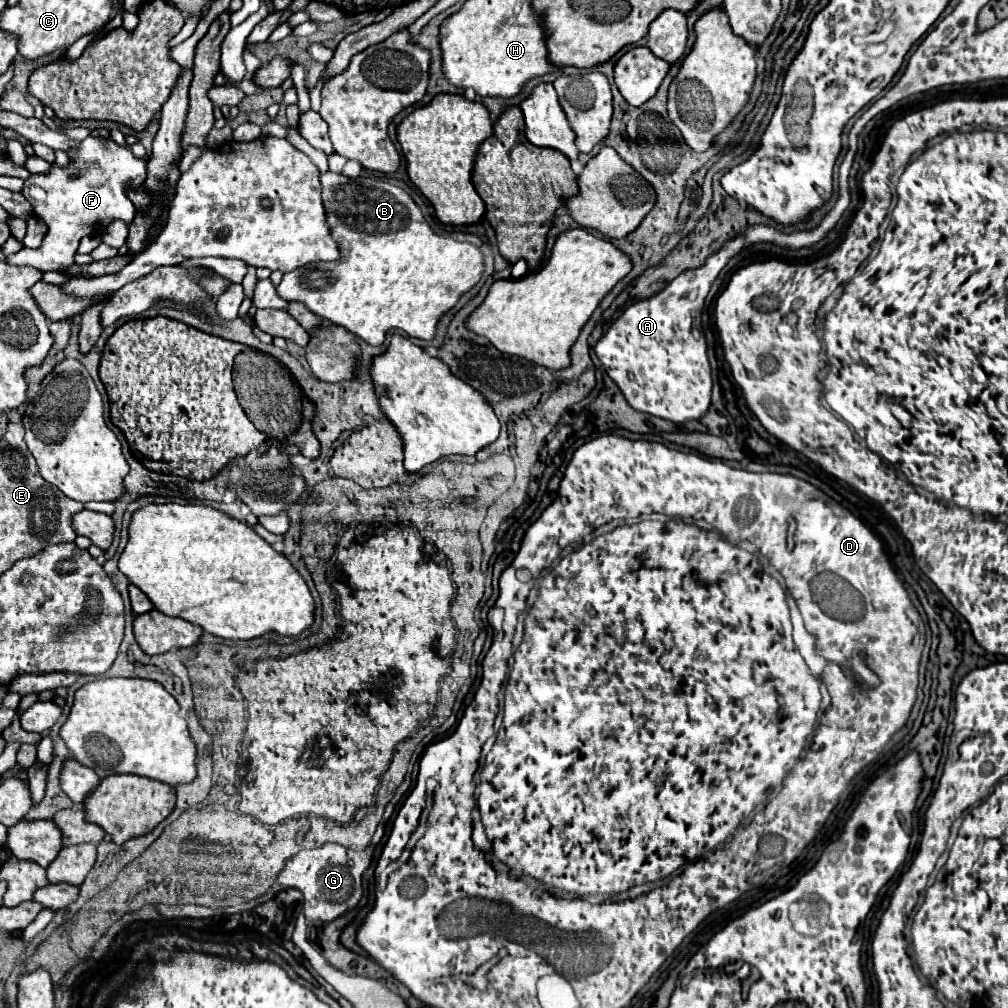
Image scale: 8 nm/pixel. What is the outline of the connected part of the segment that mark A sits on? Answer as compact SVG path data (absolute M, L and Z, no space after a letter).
M841 171L839 177L839 199L831 209L831 213L821 221L821 225L815 231L797 231L793 235L783 235L775 227L755 225L753 229L749 229L747 237L737 237L733 241L727 241L725 249L709 257L703 267L681 273L665 287L665 291L657 293L651 299L639 301L623 311L623 315L599 339L599 343L595 345L595 353L603 363L607 375L619 385L631 407L673 423L687 423L693 419L701 419L707 413L711 405L713 381L711 381L711 365L707 357L707 341L701 327L701 312L703 301L713 281L735 255L757 243L771 243L783 249L797 251L803 247L813 247L815 243L825 239L851 203L849 185L845 179L847 175L843 173L847 171Z

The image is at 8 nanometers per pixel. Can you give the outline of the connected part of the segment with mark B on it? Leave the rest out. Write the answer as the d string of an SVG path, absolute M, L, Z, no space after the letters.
M331 171L321 175L321 185L327 223L333 239L341 245L343 257L333 263L307 265L305 269L285 273L277 293L287 301L305 303L319 317L345 327L349 333L361 337L369 345L383 345L389 329L399 329L409 337L431 341L441 315L453 309L459 297L479 283L483 275L481 251L471 243L437 235L425 221L411 195L397 185L371 177L349 179Z

